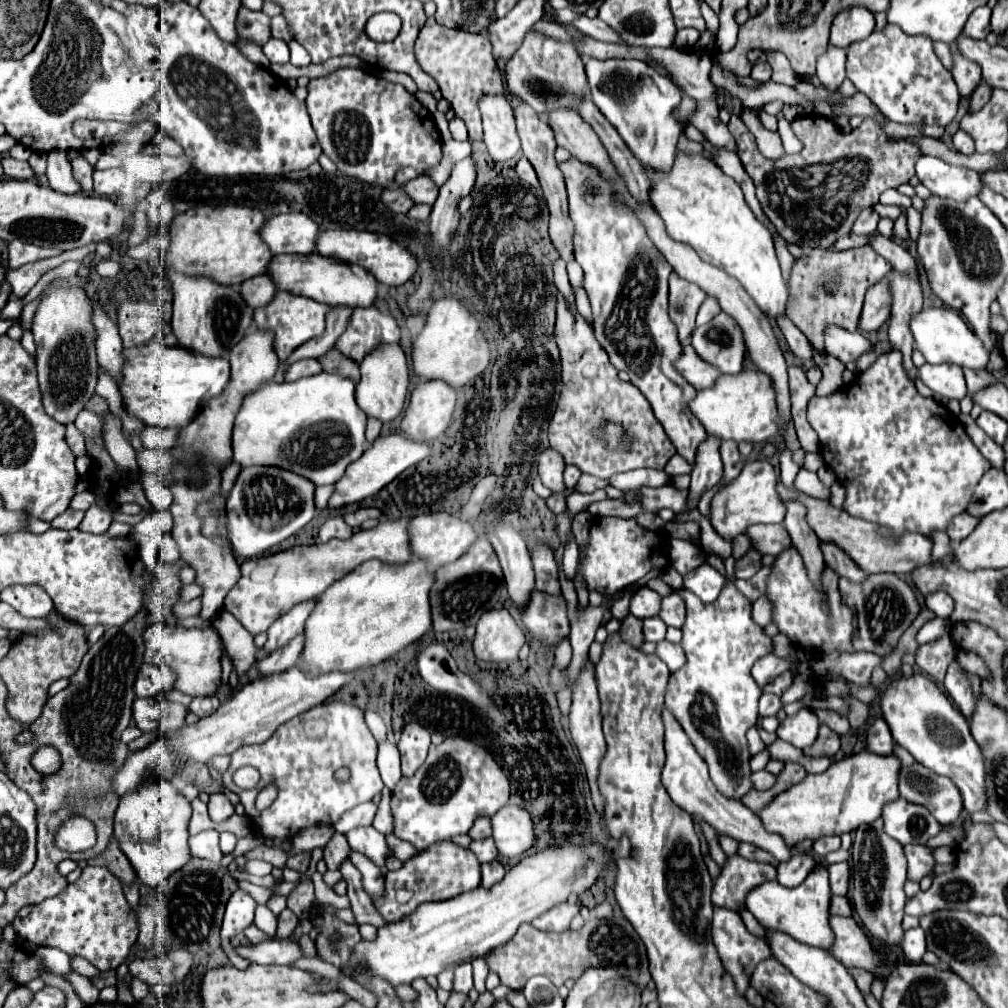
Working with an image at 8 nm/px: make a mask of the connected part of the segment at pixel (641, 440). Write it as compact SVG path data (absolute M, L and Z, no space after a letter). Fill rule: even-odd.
M558 297L558 317L556 317L556 341L562 359L562 399L550 419L548 439L550 447L558 451L566 465L576 465L582 473L608 479L620 471L632 469L656 469L662 471L670 457L676 453L664 427L658 423L650 411L650 403L632 383L620 381L618 371L608 361L606 351L594 339L592 327L578 315L568 311L562 297ZM600 421L618 421L632 435L634 441L628 451L606 451L604 443L598 441L592 431Z

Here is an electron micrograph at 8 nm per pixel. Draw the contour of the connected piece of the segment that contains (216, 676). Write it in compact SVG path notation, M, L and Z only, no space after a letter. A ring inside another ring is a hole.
M154 623L144 631L144 661L174 669L178 675L176 689L192 697L212 695L220 685L220 635L214 627L210 629L186 629L182 625L170 627L166 623Z

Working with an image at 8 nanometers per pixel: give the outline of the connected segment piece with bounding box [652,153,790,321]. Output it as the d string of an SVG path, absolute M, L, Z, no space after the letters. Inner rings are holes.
M678 153L670 175L652 175L652 203L666 223L668 235L688 243L702 261L738 279L768 319L778 321L786 313L790 289L782 277L772 235L746 205L738 183L724 175L712 159Z

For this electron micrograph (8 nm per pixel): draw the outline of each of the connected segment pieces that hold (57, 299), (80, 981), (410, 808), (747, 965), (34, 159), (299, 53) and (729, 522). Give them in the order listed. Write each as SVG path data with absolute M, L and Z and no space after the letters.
M44 289L46 297L40 303L40 307L34 313L32 319L32 333L36 343L36 371L38 371L38 383L42 393L42 405L46 409L46 415L56 419L62 425L74 423L76 415L86 407L86 403L94 395L94 387L98 383L98 363L96 363L96 351L94 351L94 327L90 327L90 301L86 297L84 289Z
M70 973L68 975L68 981L72 983L72 987L76 989L78 997L86 1003L86 1005L94 1005L98 1001L98 987L84 975L78 975L78 973Z
M448 737L444 743L430 747L426 763L414 773L414 777L410 779L402 777L402 783L398 783L398 791L392 795L392 813L396 825L394 835L412 843L418 851L424 851L434 841L468 833L468 829L478 817L494 815L500 807L506 805L508 797L510 797L508 777L492 759L492 755L486 753L482 747L474 745L472 741L466 741L462 737Z
M714 907L714 919L712 919L712 943L718 951L718 957L722 961L722 967L732 975L734 983L736 983L736 991L740 997L746 999L746 989L750 987L750 977L754 967L762 961L772 957L770 949L766 947L766 941L748 933L742 917L738 915L738 911L726 909L726 907Z
M32 153L32 157L30 157L28 163L30 163L30 167L32 167L32 171L34 171L36 177L40 177L40 175L46 173L46 153Z
M290 41L288 43L290 45L290 63L294 63L294 65L298 65L298 67L304 67L304 65L310 65L310 55L308 55L308 51L300 45L300 43L294 43L294 41Z
M748 461L734 483L720 489L712 499L712 527L726 539L742 535L754 523L782 523L786 505L776 491L778 473L770 461Z

